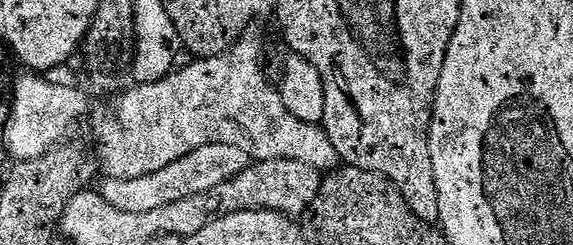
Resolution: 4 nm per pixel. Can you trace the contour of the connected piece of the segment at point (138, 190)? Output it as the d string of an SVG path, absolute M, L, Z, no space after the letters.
M209 143L209 147L197 147L197 151L189 151L185 159L177 159L177 163L169 163L169 167L161 167L161 171L153 171L153 175L111 175L101 186L103 198L113 207L121 211L157 211L157 207L169 207L169 203L178 203L181 199L189 199L189 195L202 195L204 191L213 191L213 187L221 187L229 179L241 175L252 165L253 158L245 155L241 147L228 147L226 143Z

